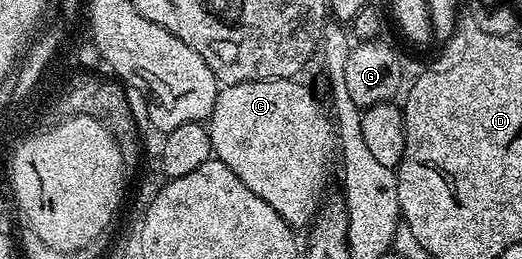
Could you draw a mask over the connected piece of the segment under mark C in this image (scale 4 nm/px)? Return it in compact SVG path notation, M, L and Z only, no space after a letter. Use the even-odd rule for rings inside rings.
M271 78L265 82L243 82L224 86L214 100L212 114L206 120L215 161L226 164L254 196L266 200L282 220L293 228L307 227L322 205L320 193L328 182L328 165L337 153L337 131L329 111L312 95L308 86L296 78Z

